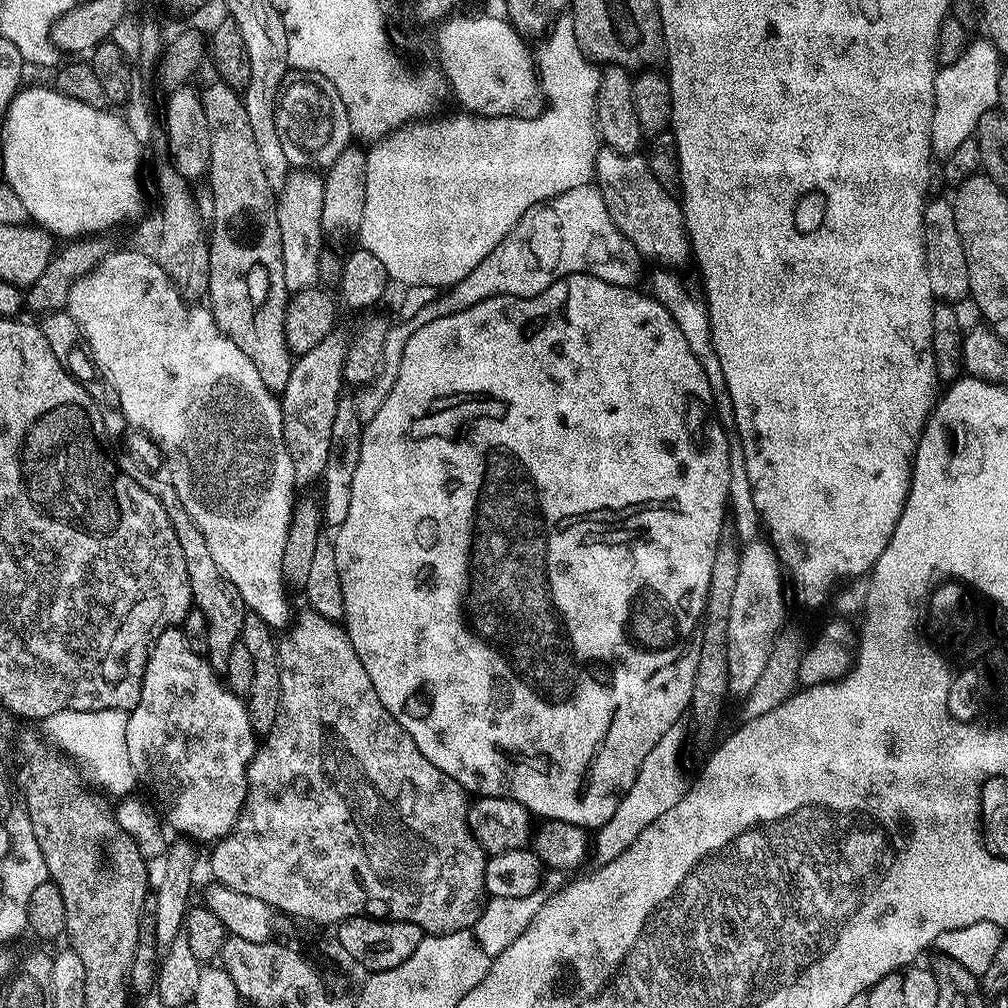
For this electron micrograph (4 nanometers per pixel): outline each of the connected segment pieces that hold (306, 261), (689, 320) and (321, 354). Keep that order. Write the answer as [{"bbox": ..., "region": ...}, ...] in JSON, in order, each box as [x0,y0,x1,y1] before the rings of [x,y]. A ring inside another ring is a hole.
[{"bbox":[276,169,324,294],"region":[[[293,169],[284,185],[277,193],[276,213],[278,226],[282,235],[282,270],[286,274],[286,286],[289,293],[295,294],[304,289],[315,289],[318,284],[319,258],[324,250],[322,234],[324,227],[322,220],[322,190],[324,189],[323,177],[311,169]]]},{"bbox":[650,270,736,430],"region":[[[656,270],[652,276],[652,288],[650,294],[655,300],[668,311],[670,318],[674,318],[674,322],[678,322],[678,330],[682,330],[683,336],[686,338],[690,351],[693,352],[694,358],[698,358],[698,362],[702,366],[702,370],[706,374],[706,378],[710,382],[710,390],[712,391],[712,402],[716,418],[725,430],[735,429],[736,419],[734,418],[734,410],[730,402],[730,394],[726,390],[726,382],[722,374],[722,362],[718,358],[718,354],[712,345],[712,331],[710,330],[710,322],[708,321],[708,309],[699,299],[688,293],[683,282],[676,277],[677,273],[672,270]]]},{"bbox":[280,331,348,489],"region":[[[332,331],[312,350],[299,355],[280,393],[283,410],[283,438],[294,464],[294,476],[297,489],[316,483],[323,472],[330,450],[330,432],[336,413],[336,406],[344,386],[344,360],[348,352],[347,335]]]}]

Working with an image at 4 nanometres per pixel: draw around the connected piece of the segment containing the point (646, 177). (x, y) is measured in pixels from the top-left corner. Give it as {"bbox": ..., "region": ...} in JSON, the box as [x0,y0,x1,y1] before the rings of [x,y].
{"bbox":[594,147,690,270],"region":[[[601,147],[596,154],[594,184],[599,188],[606,202],[606,210],[610,210],[610,218],[614,226],[636,247],[645,261],[657,260],[660,263],[657,265],[667,266],[672,270],[679,269],[679,264],[689,263],[690,245],[681,201],[673,193],[662,190],[662,186],[658,186],[654,174],[650,174],[650,166],[643,155],[619,156],[613,148]]]}

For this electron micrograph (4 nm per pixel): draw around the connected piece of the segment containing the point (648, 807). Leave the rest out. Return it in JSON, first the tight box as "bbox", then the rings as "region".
{"bbox":[594,734,689,864],"region":[[[676,734],[669,735],[648,755],[646,762],[642,762],[638,778],[634,778],[634,786],[630,786],[622,802],[618,802],[614,818],[610,818],[610,822],[606,822],[595,833],[594,856],[597,856],[597,861],[609,864],[614,858],[618,858],[618,854],[625,852],[634,838],[638,838],[638,834],[642,834],[642,830],[650,826],[650,822],[662,818],[662,814],[666,814],[670,806],[675,806],[683,798],[688,786],[689,781],[684,780],[684,772],[680,769],[680,740]]]}

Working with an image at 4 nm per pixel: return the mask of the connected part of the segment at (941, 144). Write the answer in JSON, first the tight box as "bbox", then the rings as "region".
{"bbox":[932,38,1002,158],"region":[[[987,38],[973,39],[958,62],[937,71],[932,119],[932,155],[943,158],[954,154],[962,142],[973,139],[979,118],[997,107],[998,82],[1002,71],[1000,51]]]}

